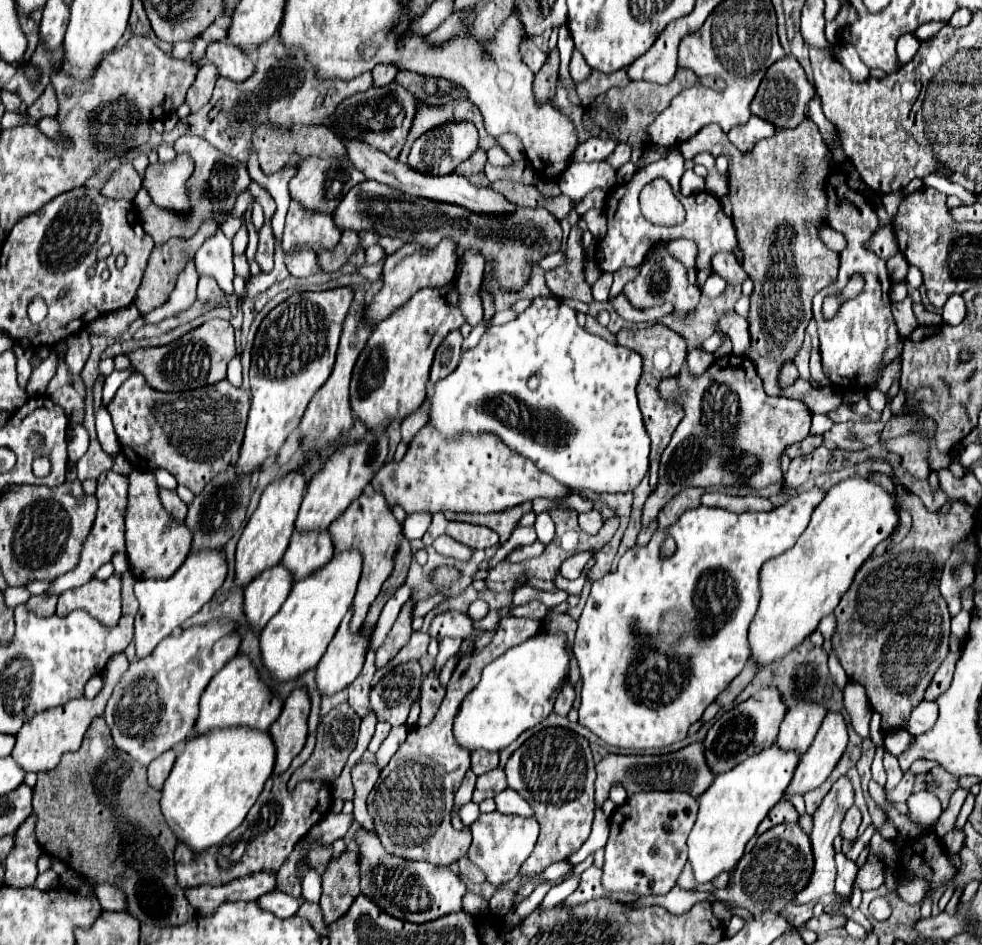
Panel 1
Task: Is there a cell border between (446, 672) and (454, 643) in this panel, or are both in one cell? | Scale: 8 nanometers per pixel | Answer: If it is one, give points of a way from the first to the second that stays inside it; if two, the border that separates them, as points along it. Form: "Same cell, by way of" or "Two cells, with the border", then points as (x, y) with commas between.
Two cells, with the border (439, 675), (442, 667), (445, 665), (447, 660), (452, 656), (456, 656)

